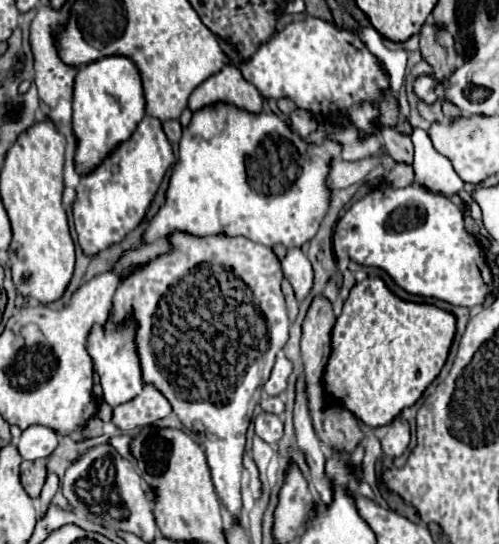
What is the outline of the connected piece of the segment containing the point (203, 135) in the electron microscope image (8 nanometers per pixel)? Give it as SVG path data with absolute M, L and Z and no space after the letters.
M225 103L205 107L197 111L189 127L183 129L183 137L179 141L179 161L171 173L165 205L149 223L143 239L145 243L153 243L155 239L167 237L175 231L191 233L195 237L223 233L229 237L247 237L267 247L277 243L287 249L301 247L313 239L327 211L329 189L325 185L325 177L331 157L337 157L339 151L339 143L327 139L319 145L307 145L285 125L283 119L273 113L251 115Z

